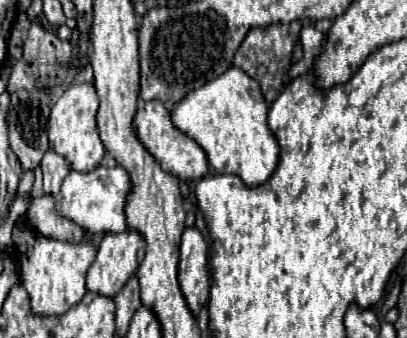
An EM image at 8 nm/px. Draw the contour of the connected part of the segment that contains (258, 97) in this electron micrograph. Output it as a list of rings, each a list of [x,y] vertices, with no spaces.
[[[230,67],[226,73],[216,77],[214,81],[202,85],[196,91],[190,91],[174,109],[172,109],[172,121],[174,125],[192,137],[208,155],[210,165],[218,173],[234,173],[240,175],[242,181],[248,187],[256,187],[268,181],[268,177],[274,173],[278,159],[280,159],[280,145],[274,137],[274,133],[268,127],[268,105],[262,97],[258,81],[254,81],[248,73],[244,73],[238,67]]]

